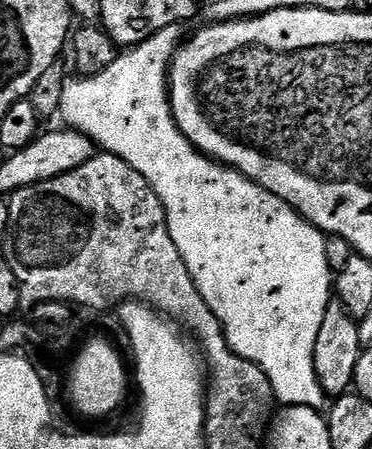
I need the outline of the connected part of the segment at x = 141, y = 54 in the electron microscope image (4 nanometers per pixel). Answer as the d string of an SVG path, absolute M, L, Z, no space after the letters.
M181 24L167 26L156 32L151 38L147 38L143 43L134 44L132 48L122 51L115 58L115 62L111 62L111 66L107 66L107 70L88 78L77 79L78 81L74 78L70 79L63 90L60 119L65 119L69 123L66 125L72 131L88 136L100 151L123 158L123 162L127 162L127 166L139 170L139 174L143 174L143 178L147 178L147 182L153 187L155 194L159 194L159 202L163 202L163 210L167 214L167 226L171 238L175 242L175 246L179 246L179 254L183 258L183 262L187 262L187 270L191 274L199 294L203 294L203 302L207 302L207 306L211 306L215 318L219 318L231 350L235 354L239 354L239 358L247 358L247 362L255 362L255 366L259 366L259 370L263 370L263 374L267 374L273 387L273 395L282 405L298 404L318 410L324 409L327 397L323 386L319 386L319 378L315 378L315 338L319 338L319 326L323 326L323 318L327 314L327 306L335 288L334 273L330 272L327 266L326 233L309 223L308 220L304 220L283 198L271 194L271 190L263 190L263 186L259 186L254 180L248 180L241 172L236 172L234 168L227 168L224 164L210 160L208 156L198 152L197 147L181 133L177 119L173 116L173 108L169 105L169 66L173 63L173 56L177 53L177 49L182 47L181 30L183 30Z

